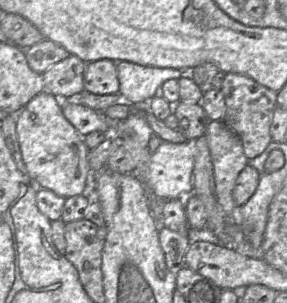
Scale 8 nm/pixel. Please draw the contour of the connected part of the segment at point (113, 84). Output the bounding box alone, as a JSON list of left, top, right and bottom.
[84,59,119,95]

